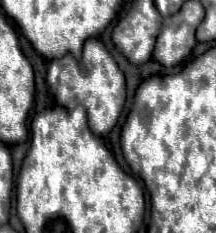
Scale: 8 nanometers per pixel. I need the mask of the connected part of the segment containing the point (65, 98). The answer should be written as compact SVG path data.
M89 38L85 42L81 60L75 60L73 54L65 54L59 60L51 60L47 68L47 84L59 106L87 108L89 128L97 136L105 136L111 132L125 106L125 76L107 52L107 48L97 38Z

